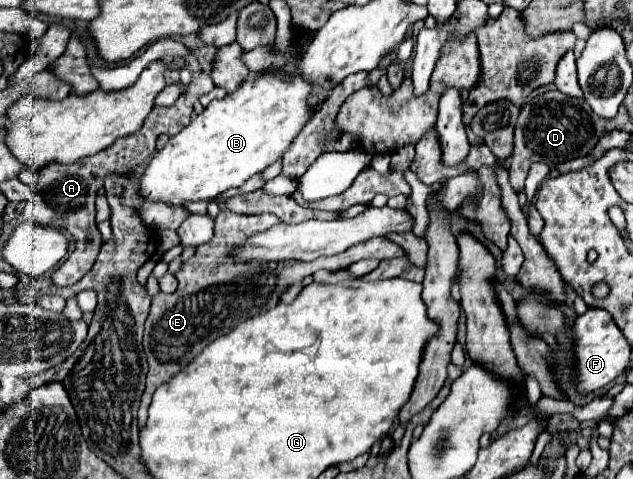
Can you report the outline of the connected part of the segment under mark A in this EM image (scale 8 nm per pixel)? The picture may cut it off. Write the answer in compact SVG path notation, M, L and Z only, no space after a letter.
M200 71L198 73L198 81L192 81L188 87L186 95L180 95L180 99L172 105L172 107L154 107L150 111L150 117L146 117L142 129L138 129L138 133L132 133L130 137L122 137L118 141L114 141L114 145L110 145L110 149L102 149L102 153L84 157L82 161L74 163L74 165L48 165L40 171L38 177L38 185L34 189L34 193L54 211L50 215L40 213L38 217L34 217L36 223L48 225L48 227L56 227L56 229L64 229L68 231L74 239L76 239L76 249L72 253L72 257L68 257L58 271L54 271L52 275L52 283L56 287L68 287L78 283L94 265L96 257L98 257L98 249L102 247L104 239L96 227L96 207L94 207L94 197L96 191L104 185L104 177L110 173L128 173L134 171L142 161L148 159L148 153L154 153L156 147L156 139L160 133L166 135L176 135L180 133L188 123L190 123L190 115L192 115L192 105L208 91L214 89L212 79L208 77L208 73Z

